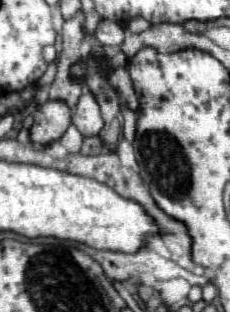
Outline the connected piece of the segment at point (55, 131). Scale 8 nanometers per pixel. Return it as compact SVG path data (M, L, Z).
M46 101L34 113L34 125L30 127L30 139L32 143L48 145L60 139L70 123L72 123L70 107L64 101Z

